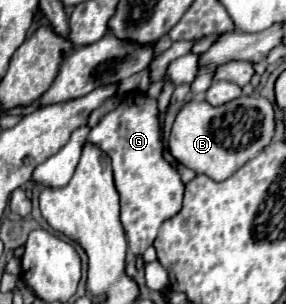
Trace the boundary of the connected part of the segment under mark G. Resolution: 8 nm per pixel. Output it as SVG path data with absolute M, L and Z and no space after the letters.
M130 94L122 104L108 112L88 134L88 140L100 146L110 158L114 168L114 184L120 194L122 226L128 236L128 250L140 256L158 236L160 224L182 208L184 184L178 170L162 158L162 140L156 100L146 94Z

